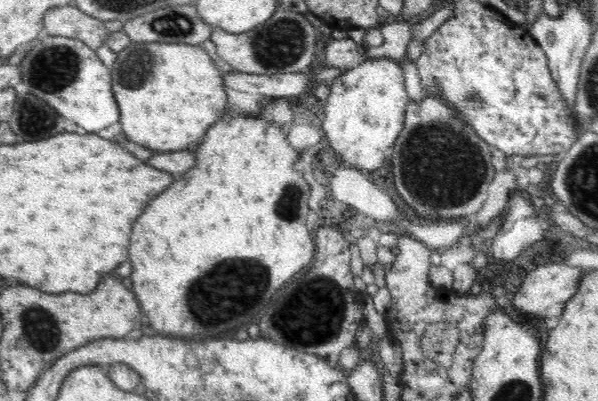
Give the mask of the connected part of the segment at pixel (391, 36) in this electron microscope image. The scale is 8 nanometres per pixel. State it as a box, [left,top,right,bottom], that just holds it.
[364,21,413,62]

